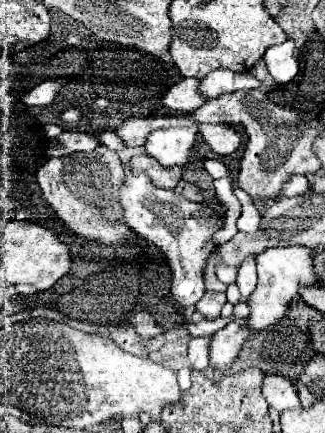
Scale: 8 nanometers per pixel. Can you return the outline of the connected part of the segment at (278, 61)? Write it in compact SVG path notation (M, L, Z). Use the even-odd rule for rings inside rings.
M286 39L280 45L274 45L266 51L264 61L268 67L268 73L274 77L276 83L288 83L296 77L298 73L298 61L294 57L294 39Z

